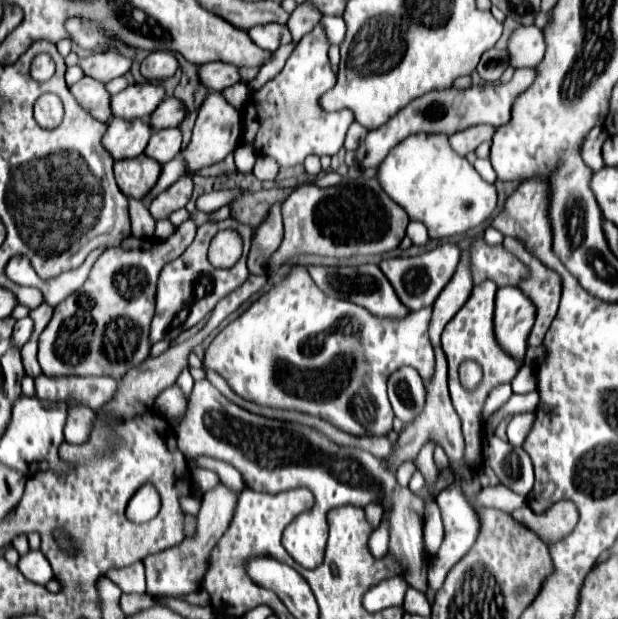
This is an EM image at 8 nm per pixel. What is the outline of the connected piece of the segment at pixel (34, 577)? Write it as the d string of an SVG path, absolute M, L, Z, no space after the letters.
M30 550L26 556L22 556L20 562L18 562L18 568L34 584L42 584L44 586L54 578L50 562L46 560L46 556L40 550L38 552Z

